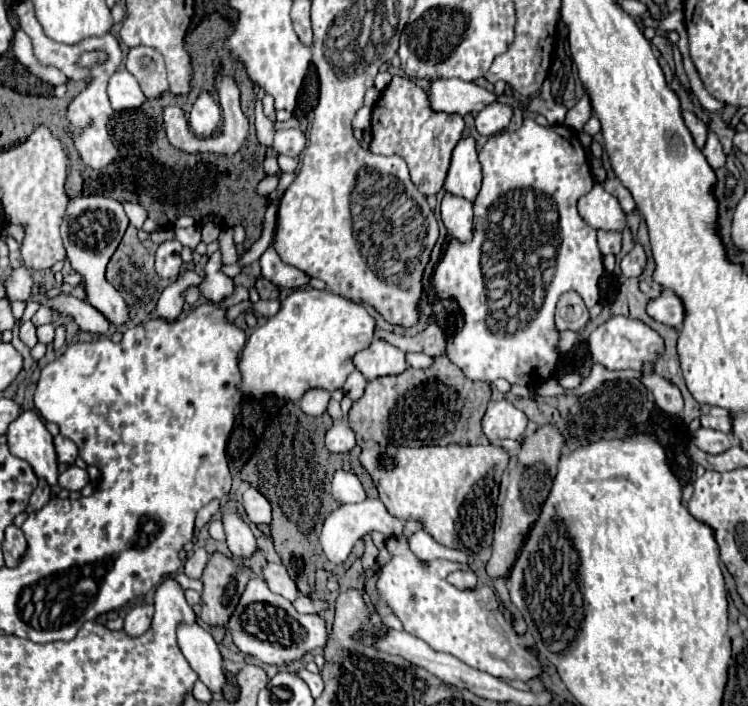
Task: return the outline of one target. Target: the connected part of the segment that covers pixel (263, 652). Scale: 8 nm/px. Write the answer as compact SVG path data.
M257 574L251 576L247 582L247 588L227 624L233 642L243 654L255 656L265 664L289 664L293 660L299 660L305 652L311 652L315 648L323 648L327 640L327 628L325 620L317 614L299 614L293 604L279 594L273 594L265 580Z

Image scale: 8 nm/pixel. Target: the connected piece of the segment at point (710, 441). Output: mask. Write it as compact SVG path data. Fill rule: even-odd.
M699 428L693 434L693 442L697 448L701 448L707 454L721 454L731 448L731 438L725 432L707 430L707 428Z

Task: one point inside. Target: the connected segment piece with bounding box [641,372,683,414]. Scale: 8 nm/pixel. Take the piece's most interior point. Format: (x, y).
(668, 398)

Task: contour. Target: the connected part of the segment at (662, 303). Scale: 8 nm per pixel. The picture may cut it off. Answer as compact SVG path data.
M663 290L657 298L647 302L647 314L657 322L675 328L683 322L683 302L671 290Z

